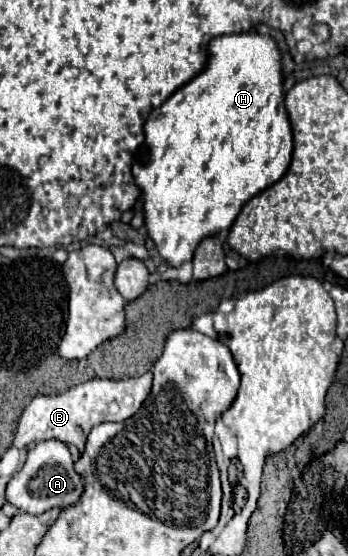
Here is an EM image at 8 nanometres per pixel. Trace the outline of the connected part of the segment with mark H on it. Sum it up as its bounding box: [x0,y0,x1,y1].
[133,31,293,267]

